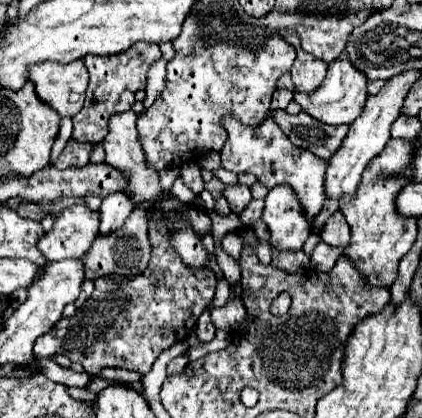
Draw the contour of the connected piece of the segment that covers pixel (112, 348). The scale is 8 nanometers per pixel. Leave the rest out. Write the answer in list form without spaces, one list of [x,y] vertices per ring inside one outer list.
[[[150,223],[150,243],[152,243],[152,259],[148,269],[132,279],[118,279],[114,275],[96,279],[96,289],[92,297],[78,309],[72,317],[60,319],[52,331],[38,337],[34,343],[34,357],[48,359],[56,355],[66,355],[70,361],[76,361],[84,367],[84,371],[96,377],[106,367],[120,367],[128,371],[148,373],[156,357],[172,347],[178,341],[184,341],[188,333],[194,329],[198,317],[206,309],[206,305],[214,299],[216,293],[216,277],[212,269],[190,269],[180,259],[178,253],[170,247],[170,233],[162,223]]]

